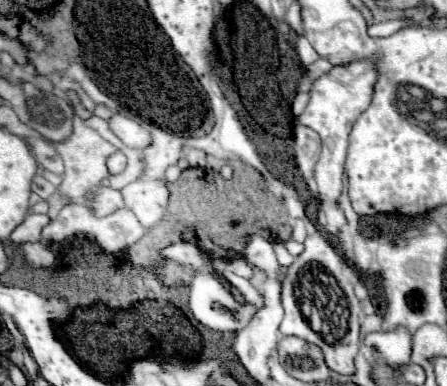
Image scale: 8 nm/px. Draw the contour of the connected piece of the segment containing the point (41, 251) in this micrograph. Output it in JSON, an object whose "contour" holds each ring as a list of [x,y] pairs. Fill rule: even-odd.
{"contour":[[[35,242],[35,244],[23,244],[23,252],[25,252],[27,262],[33,264],[35,268],[47,268],[47,266],[51,266],[55,262],[53,252],[47,246],[39,244],[39,242]]]}

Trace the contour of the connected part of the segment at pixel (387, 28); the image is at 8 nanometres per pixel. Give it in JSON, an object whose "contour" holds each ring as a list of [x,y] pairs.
{"contour":[[[395,18],[395,20],[377,22],[377,24],[369,26],[369,34],[371,34],[371,36],[389,36],[389,34],[393,34],[395,30],[399,30],[399,28],[405,28],[405,26],[409,26],[405,20],[401,20],[401,18]]]}

